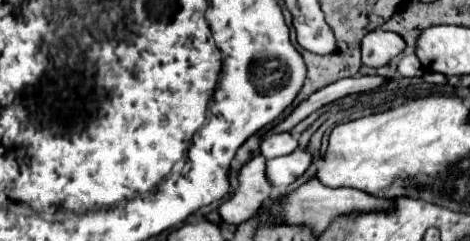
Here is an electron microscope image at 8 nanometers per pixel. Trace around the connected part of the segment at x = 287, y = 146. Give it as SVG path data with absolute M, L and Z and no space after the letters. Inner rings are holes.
M289 131L275 133L275 135L269 135L267 139L263 139L261 155L265 159L275 159L275 157L283 157L283 155L293 153L297 147L299 147L299 143Z

